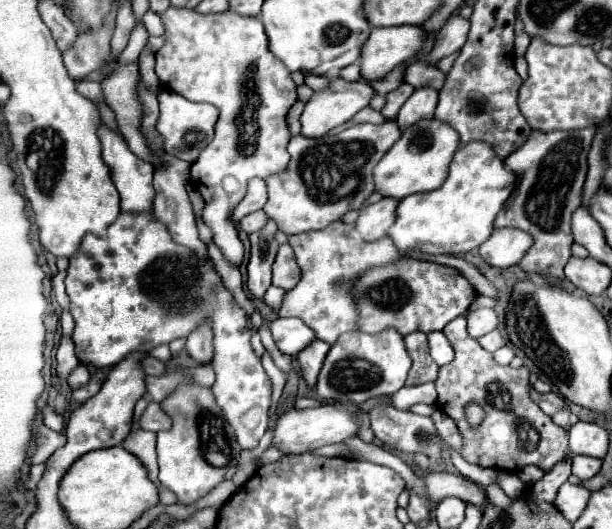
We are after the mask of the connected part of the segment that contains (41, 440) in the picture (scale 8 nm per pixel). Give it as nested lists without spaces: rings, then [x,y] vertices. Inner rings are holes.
[[[42,425],[36,433],[36,453],[32,455],[32,465],[44,463],[62,445],[66,445],[64,433],[56,433],[56,431],[48,429],[46,425]]]

